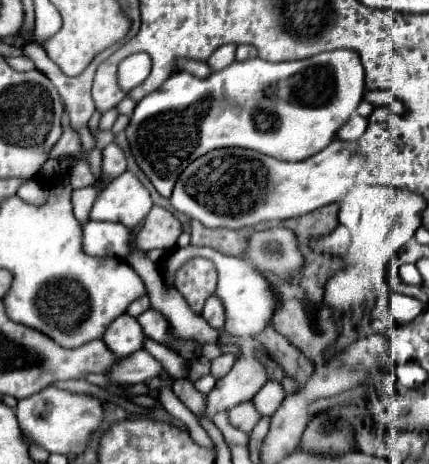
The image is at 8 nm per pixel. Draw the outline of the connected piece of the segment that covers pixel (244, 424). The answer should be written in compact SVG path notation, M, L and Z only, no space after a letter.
M252 401L240 403L234 409L230 409L230 423L234 427L242 429L244 433L250 433L258 421L260 421L260 415L258 415L258 411L256 411Z

